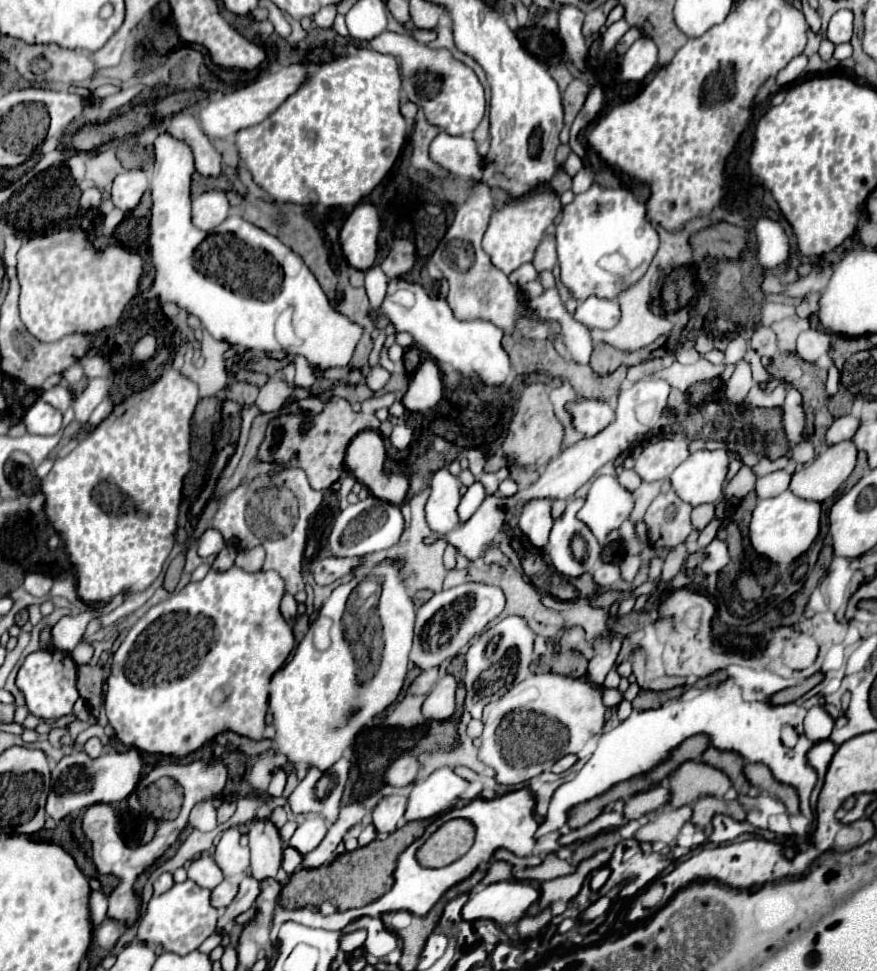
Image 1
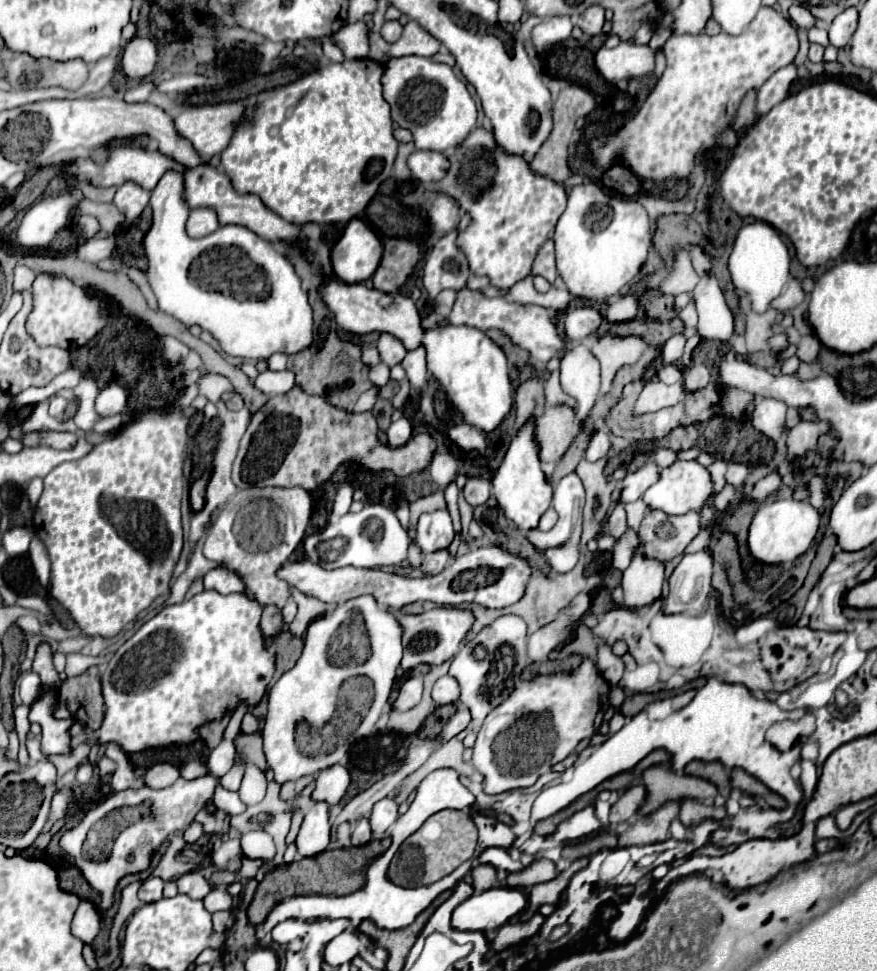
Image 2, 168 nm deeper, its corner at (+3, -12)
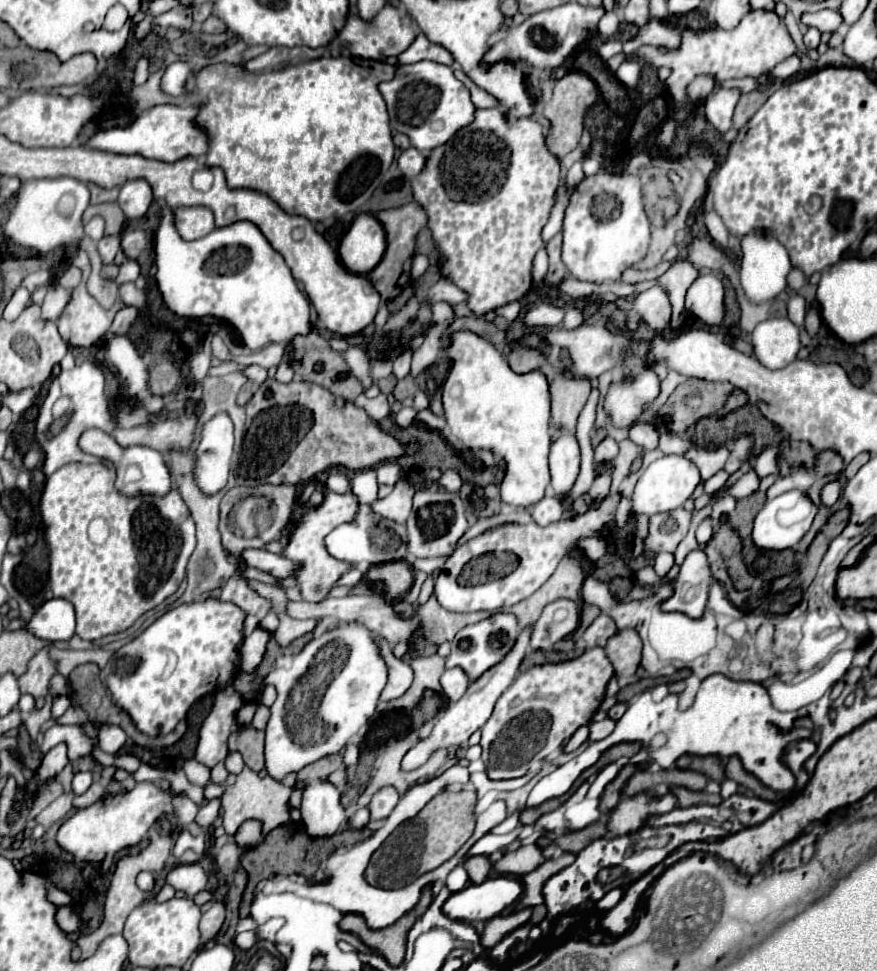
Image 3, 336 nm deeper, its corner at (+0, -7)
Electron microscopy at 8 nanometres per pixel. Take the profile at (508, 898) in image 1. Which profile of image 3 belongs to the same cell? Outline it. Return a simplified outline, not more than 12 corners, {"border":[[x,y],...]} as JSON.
{"border":[[512,877],[486,879],[452,893],[442,911],[458,921],[488,921],[522,887]]}

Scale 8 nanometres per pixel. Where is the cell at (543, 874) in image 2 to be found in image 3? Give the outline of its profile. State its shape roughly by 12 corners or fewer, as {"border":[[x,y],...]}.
{"border":[[522,845],[494,863],[502,875],[526,875],[544,863],[538,845]]}

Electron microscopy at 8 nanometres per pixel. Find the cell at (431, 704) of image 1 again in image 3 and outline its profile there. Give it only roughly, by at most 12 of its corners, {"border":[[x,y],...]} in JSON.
{"border":[[460,669],[442,673],[442,689],[450,701],[458,701],[470,683]]}

